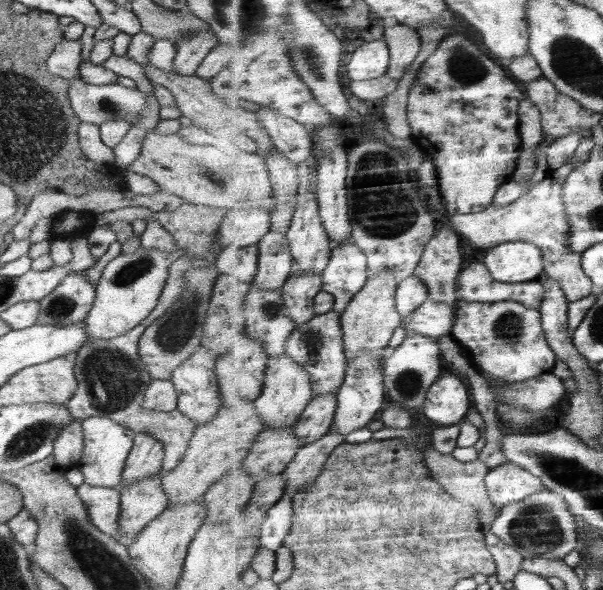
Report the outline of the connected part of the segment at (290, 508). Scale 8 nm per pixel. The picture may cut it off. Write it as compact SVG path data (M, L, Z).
M286 493L264 519L261 540L263 548L278 552L286 546L286 539L292 534L296 517L293 499L293 495Z

